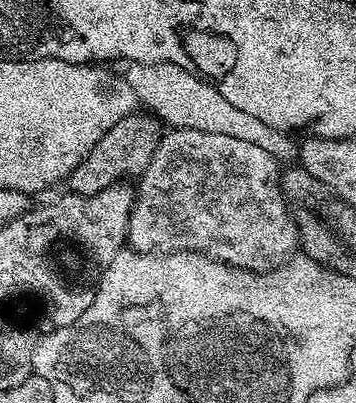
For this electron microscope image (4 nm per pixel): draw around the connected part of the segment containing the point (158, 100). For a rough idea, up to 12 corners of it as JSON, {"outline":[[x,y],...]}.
{"outline":[[168,60],[130,61],[136,101],[173,128],[223,134],[210,81]]}

